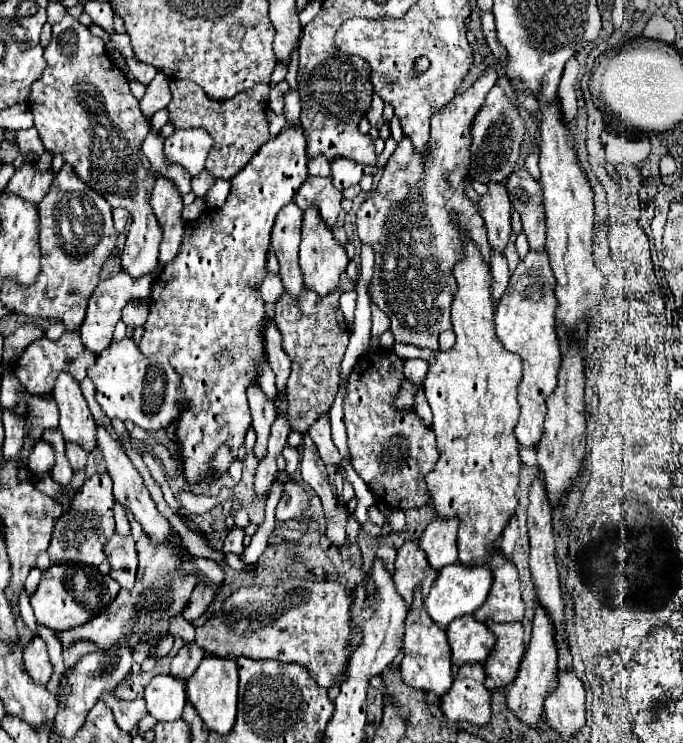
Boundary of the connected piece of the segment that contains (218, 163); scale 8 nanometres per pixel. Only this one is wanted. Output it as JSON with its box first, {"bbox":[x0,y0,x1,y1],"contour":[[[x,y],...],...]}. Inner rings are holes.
{"bbox":[169,82,269,180],"contour":[[[173,82],[171,84],[171,102],[169,124],[175,130],[181,128],[203,128],[213,136],[213,148],[207,156],[205,170],[211,172],[213,178],[231,180],[239,170],[243,170],[255,152],[269,140],[267,126],[267,100],[269,100],[269,84],[257,84],[253,90],[245,90],[229,100],[215,102],[209,100],[207,94],[195,82]]]}

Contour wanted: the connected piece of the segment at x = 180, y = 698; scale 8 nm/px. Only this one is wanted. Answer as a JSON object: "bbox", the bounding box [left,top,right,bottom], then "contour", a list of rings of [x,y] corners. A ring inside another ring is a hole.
{"bbox":[145,674,185,722],"contour":[[[157,674],[145,686],[147,712],[159,722],[171,722],[181,718],[185,698],[185,680],[171,674]]]}

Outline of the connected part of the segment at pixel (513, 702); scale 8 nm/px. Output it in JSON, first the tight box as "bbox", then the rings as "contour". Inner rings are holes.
{"bbox":[505,606,559,726],"contour":[[[537,606],[531,642],[529,642],[525,658],[521,662],[519,676],[505,692],[509,710],[527,726],[535,726],[543,718],[543,702],[555,690],[557,672],[559,672],[559,668],[557,668],[557,648],[555,648],[555,640],[553,640],[553,626],[551,626],[547,612],[541,606]]]}

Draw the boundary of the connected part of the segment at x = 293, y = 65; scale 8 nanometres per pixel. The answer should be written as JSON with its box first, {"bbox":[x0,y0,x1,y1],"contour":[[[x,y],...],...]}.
{"bbox":[285,47,299,89],"contour":[[[298,47],[295,48],[290,64],[288,66],[288,71],[285,77],[285,80],[288,82],[290,89],[297,89],[298,82],[297,82],[297,76],[298,76],[298,63],[299,63],[299,54],[298,54]]]}

